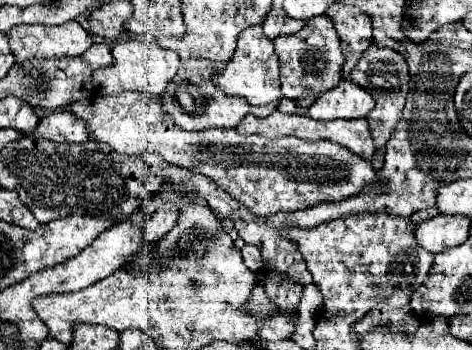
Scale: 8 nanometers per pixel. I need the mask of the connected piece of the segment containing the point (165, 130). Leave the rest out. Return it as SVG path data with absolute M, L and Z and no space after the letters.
M126 91L120 95L92 95L84 97L82 101L74 101L70 113L76 119L84 121L90 133L90 139L98 143L106 143L116 153L122 155L136 155L136 153L156 153L166 163L190 169L194 173L206 175L216 185L220 185L226 193L230 193L236 201L248 207L254 215L268 217L272 213L290 213L314 207L324 201L344 201L362 191L364 185L374 183L376 171L372 169L368 159L362 159L342 145L330 141L302 141L296 137L282 137L282 139L264 139L260 135L240 135L236 129L202 129L202 131L184 131L174 125L174 119L162 109L162 97L150 95L142 91Z

